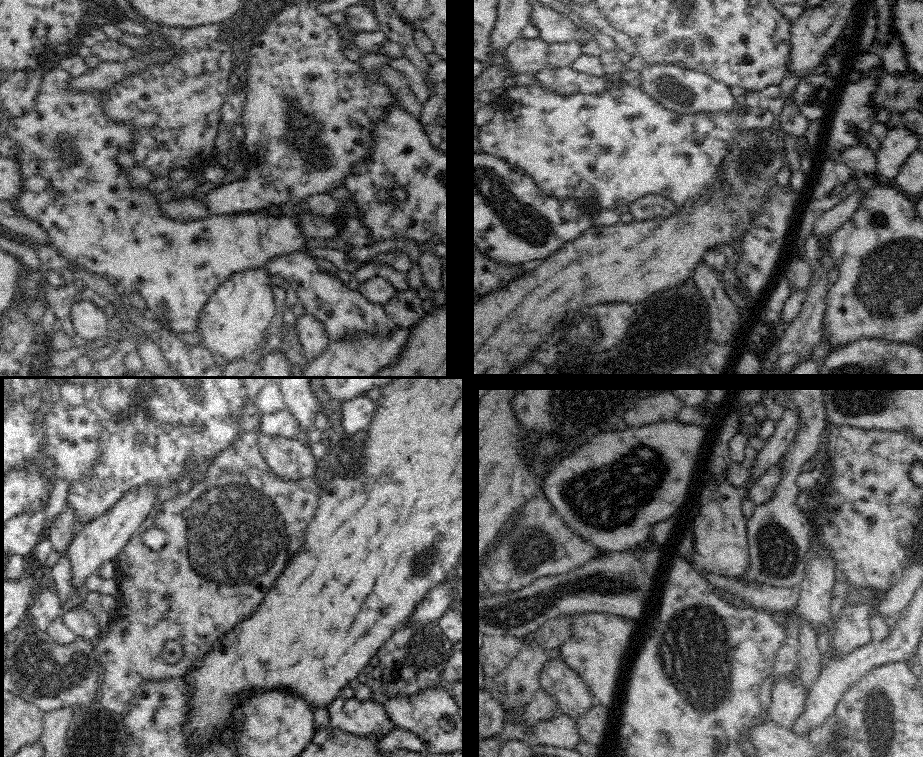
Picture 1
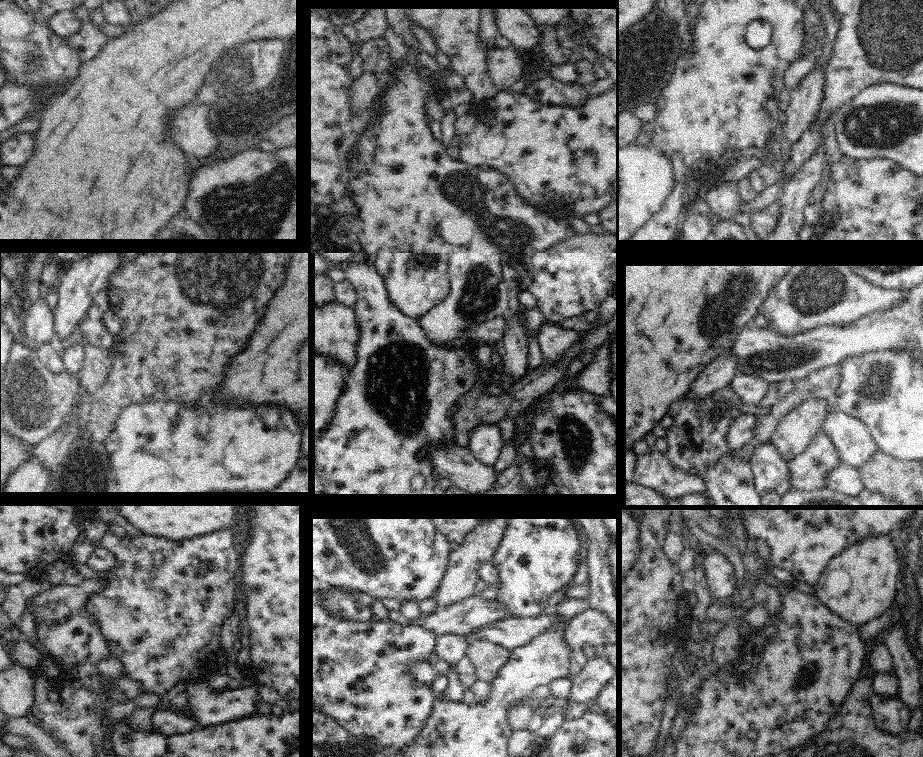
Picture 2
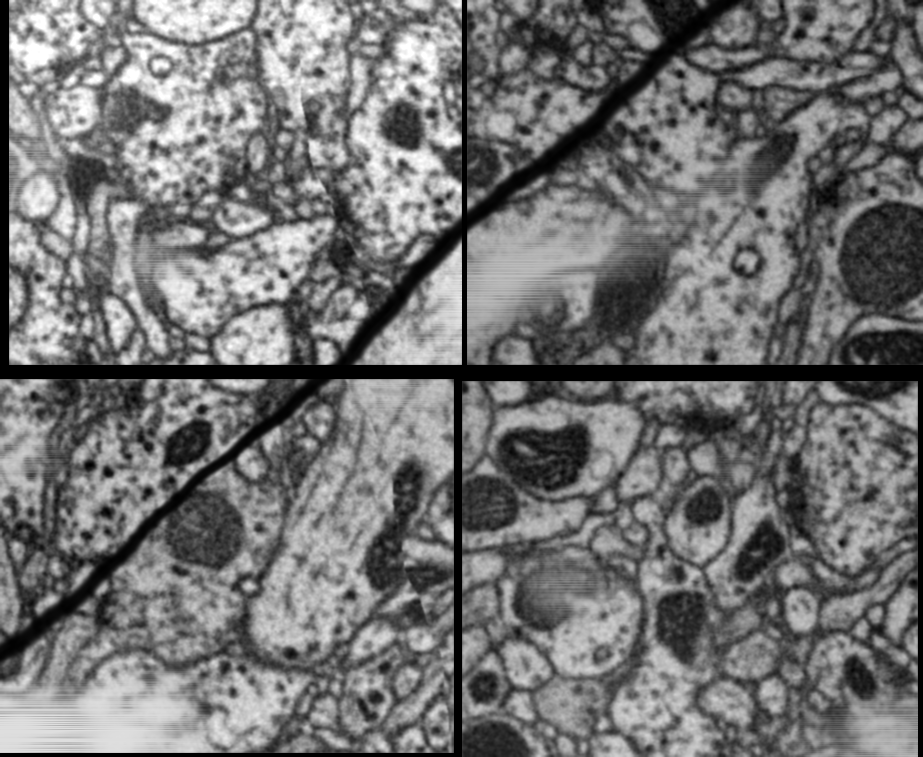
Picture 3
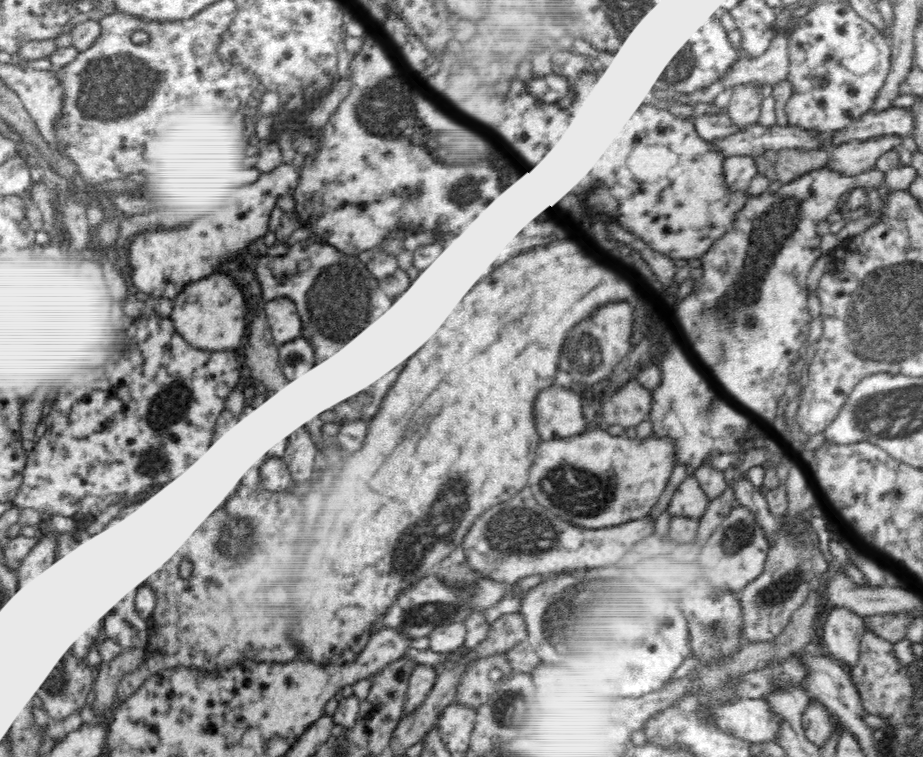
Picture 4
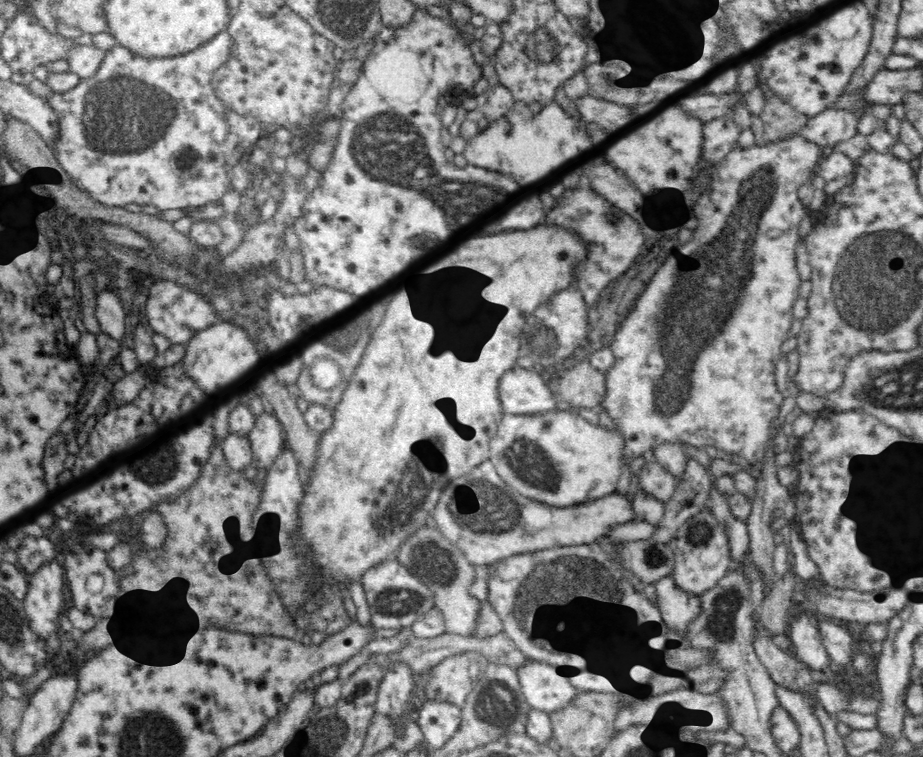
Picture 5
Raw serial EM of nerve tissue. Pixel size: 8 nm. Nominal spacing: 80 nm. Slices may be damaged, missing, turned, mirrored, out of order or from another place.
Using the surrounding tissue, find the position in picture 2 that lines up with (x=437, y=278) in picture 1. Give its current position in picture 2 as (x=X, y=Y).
(x=121, y=11)

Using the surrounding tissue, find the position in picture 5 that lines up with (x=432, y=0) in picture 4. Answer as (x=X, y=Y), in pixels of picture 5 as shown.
(x=466, y=7)

